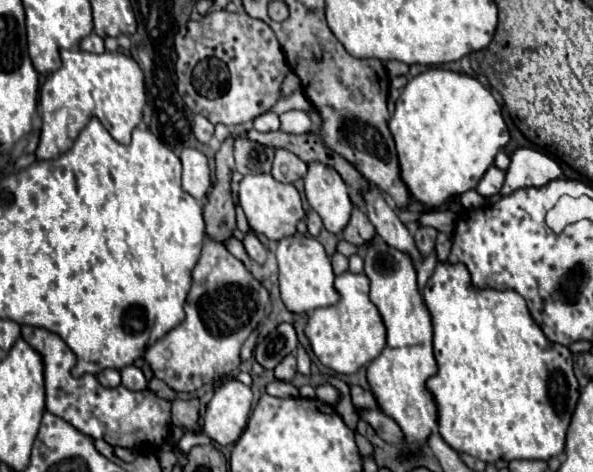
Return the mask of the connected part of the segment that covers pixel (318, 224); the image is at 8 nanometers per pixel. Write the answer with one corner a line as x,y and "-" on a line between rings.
309,212
307,214
307,229
308,233
313,236
317,237
323,228
323,222
320,216
317,216
315,212

